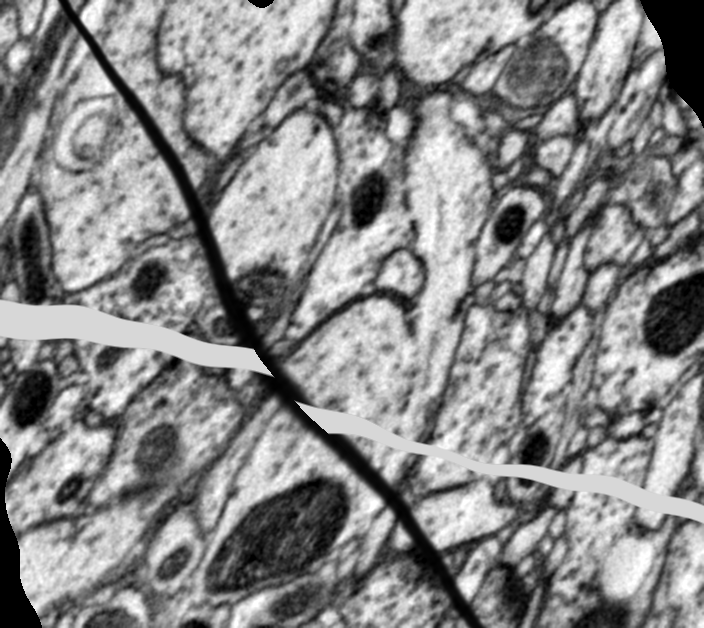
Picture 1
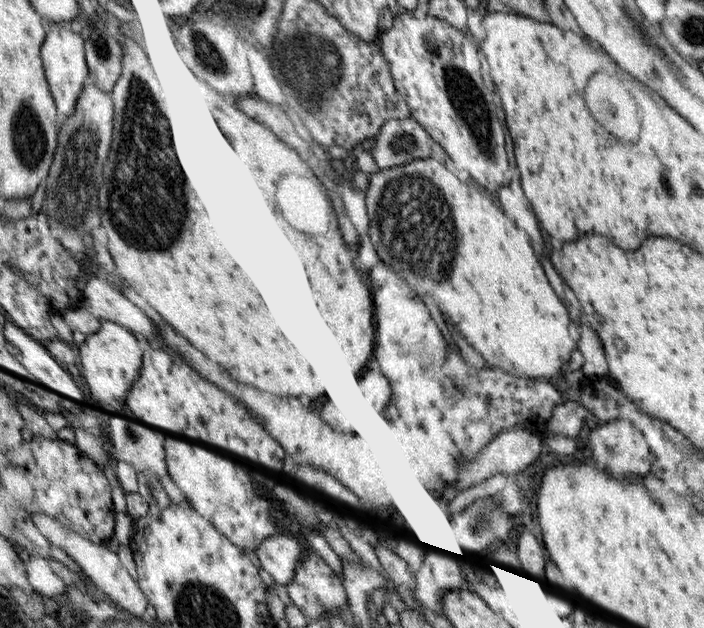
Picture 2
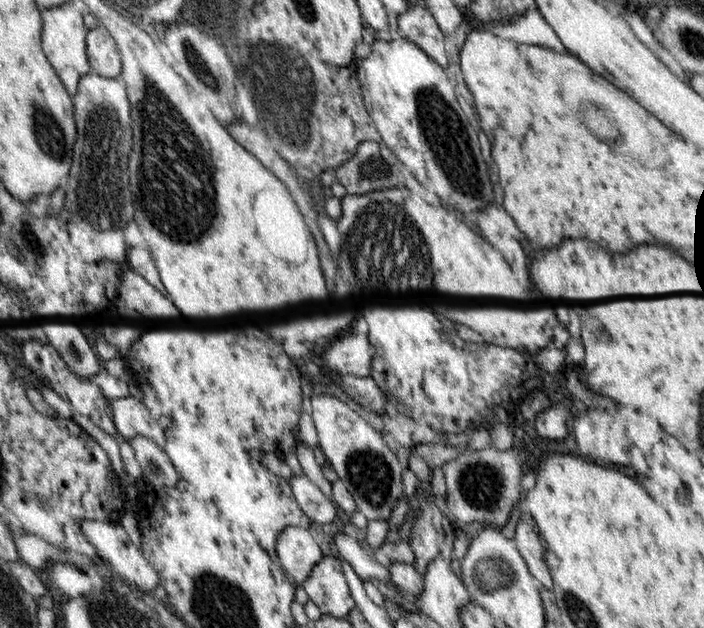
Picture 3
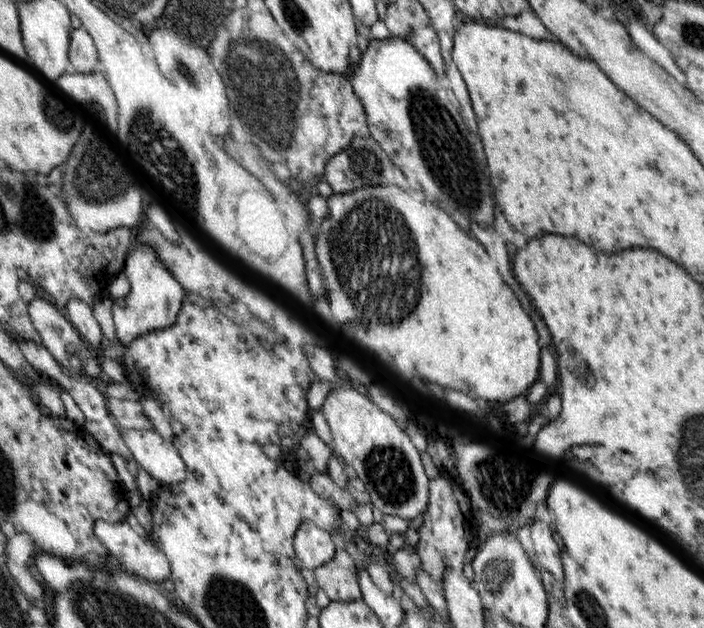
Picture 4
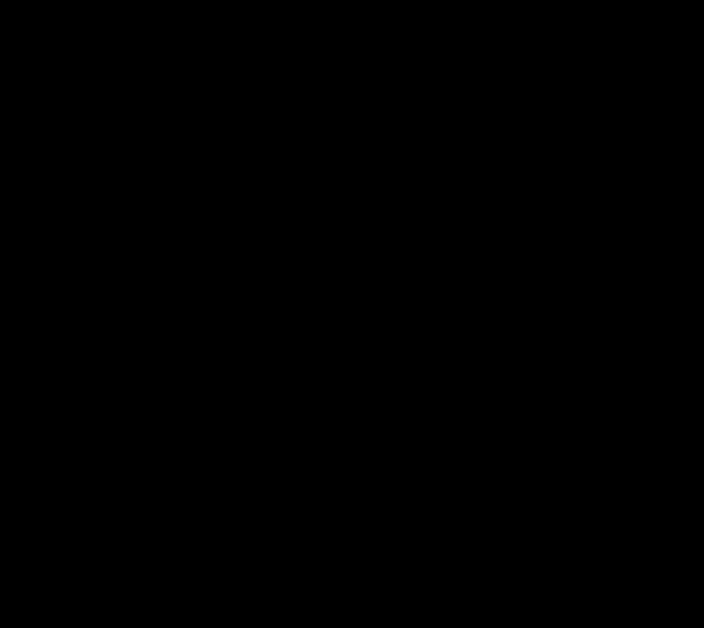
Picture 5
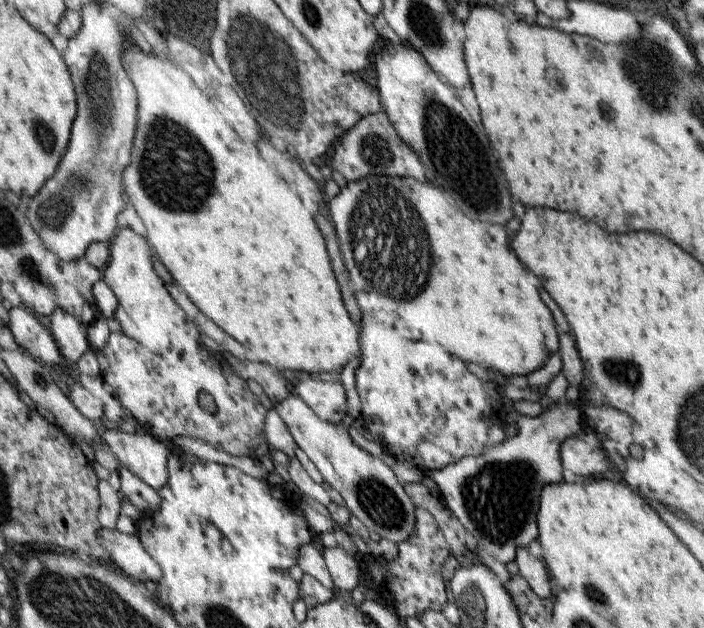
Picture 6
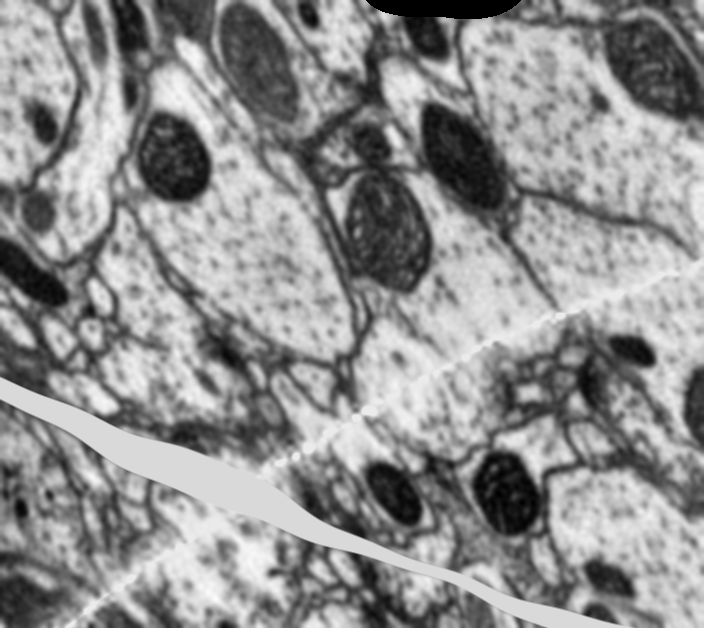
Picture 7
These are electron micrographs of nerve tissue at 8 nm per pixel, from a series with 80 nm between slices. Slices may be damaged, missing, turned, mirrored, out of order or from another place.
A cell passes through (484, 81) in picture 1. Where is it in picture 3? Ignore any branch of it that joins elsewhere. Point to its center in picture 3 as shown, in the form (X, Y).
(526, 539)

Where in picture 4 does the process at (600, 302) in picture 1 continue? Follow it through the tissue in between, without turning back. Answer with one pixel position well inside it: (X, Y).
(314, 548)

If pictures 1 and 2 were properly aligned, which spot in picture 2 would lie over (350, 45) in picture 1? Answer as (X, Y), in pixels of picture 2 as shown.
(619, 417)

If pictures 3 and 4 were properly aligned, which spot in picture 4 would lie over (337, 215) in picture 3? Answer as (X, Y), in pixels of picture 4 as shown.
(322, 214)

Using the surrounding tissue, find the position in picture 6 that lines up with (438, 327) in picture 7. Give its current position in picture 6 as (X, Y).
(441, 332)

